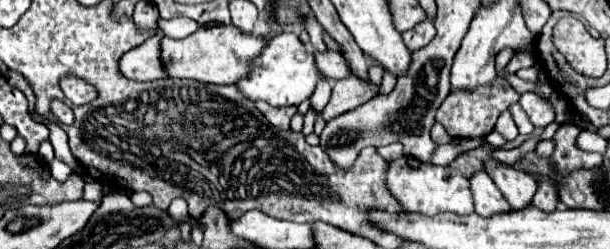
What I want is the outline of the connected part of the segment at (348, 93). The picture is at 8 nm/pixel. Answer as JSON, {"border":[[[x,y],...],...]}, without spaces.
{"border":[[[357,76],[337,80],[333,84],[333,96],[331,96],[329,104],[323,108],[321,116],[325,120],[331,120],[333,116],[339,116],[347,110],[353,110],[353,108],[365,104],[367,100],[377,96],[377,92],[379,92],[377,84],[373,84],[369,80],[359,80]]]}

